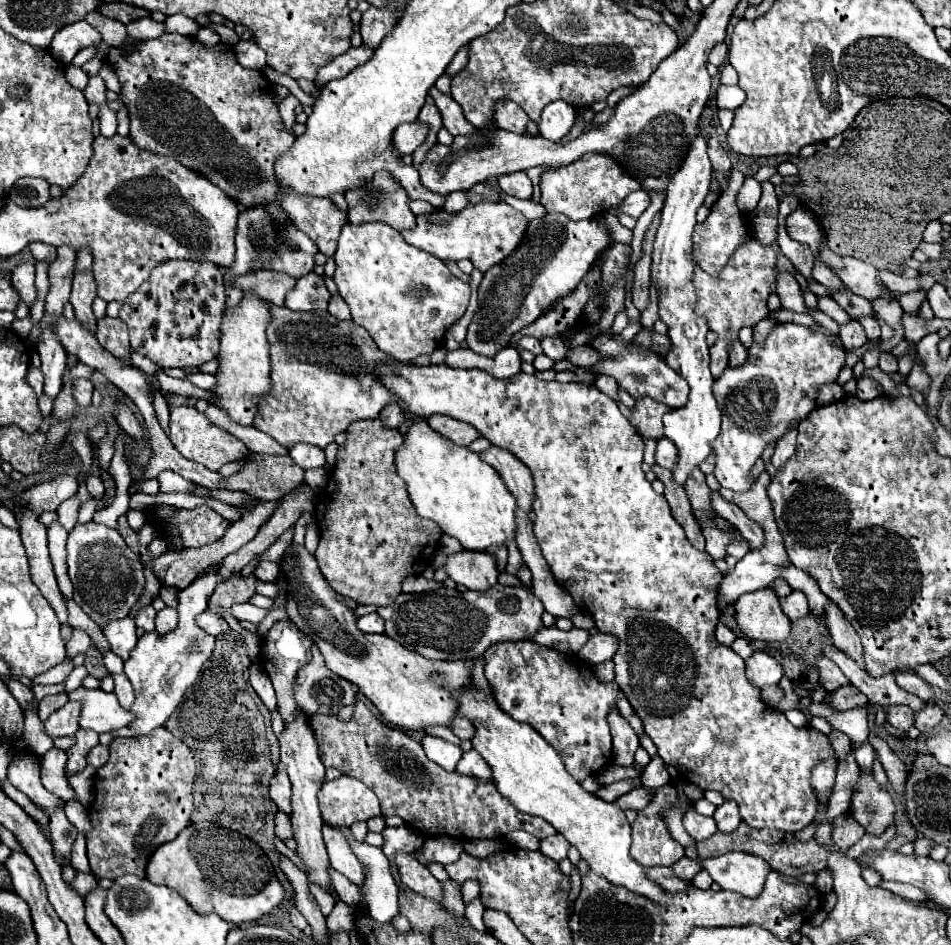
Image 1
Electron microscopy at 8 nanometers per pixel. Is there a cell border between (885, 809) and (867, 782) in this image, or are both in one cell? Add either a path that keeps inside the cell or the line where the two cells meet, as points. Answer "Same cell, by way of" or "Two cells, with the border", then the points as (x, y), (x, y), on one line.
Same cell, by way of (877, 796)

